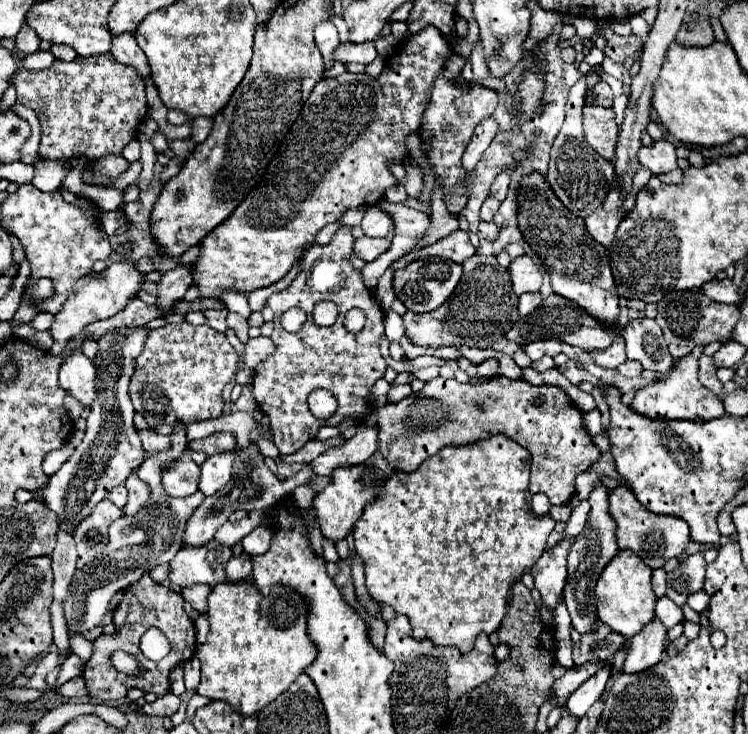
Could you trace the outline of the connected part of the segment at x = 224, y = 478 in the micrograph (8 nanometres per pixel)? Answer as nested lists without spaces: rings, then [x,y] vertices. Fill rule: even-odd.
[[[237,451],[231,453],[221,453],[221,455],[213,455],[209,457],[203,465],[201,465],[201,481],[199,481],[199,491],[209,497],[217,491],[221,491],[227,481],[231,479],[231,465],[237,457]]]

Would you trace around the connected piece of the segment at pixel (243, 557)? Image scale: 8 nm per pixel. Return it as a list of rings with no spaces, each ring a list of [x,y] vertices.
[[[241,553],[241,555],[233,555],[225,567],[227,571],[227,579],[229,581],[243,581],[251,577],[251,563],[249,563],[249,555]]]

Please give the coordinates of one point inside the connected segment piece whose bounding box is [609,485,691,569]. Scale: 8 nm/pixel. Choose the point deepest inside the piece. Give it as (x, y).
(655, 538)

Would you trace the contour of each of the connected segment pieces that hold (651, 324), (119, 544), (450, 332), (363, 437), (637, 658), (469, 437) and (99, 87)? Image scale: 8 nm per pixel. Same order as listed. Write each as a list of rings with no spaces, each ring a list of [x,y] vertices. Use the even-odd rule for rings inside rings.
[[[635,319],[629,321],[623,329],[623,337],[627,343],[627,357],[635,359],[647,371],[665,373],[671,369],[673,359],[667,351],[665,337],[655,319]]]
[[[177,423],[175,433],[171,435],[171,447],[163,453],[149,455],[137,469],[137,477],[141,481],[145,481],[151,489],[149,505],[143,509],[143,513],[133,515],[133,517],[123,515],[117,521],[113,521],[113,525],[109,525],[109,541],[107,541],[105,551],[101,555],[97,555],[85,567],[77,569],[69,595],[65,597],[65,603],[63,603],[69,633],[83,635],[83,633],[99,627],[109,609],[109,603],[117,591],[127,589],[129,585],[139,581],[145,573],[149,573],[153,567],[157,567],[161,563],[169,563],[181,549],[181,537],[185,533],[185,525],[187,525],[193,509],[197,509],[201,505],[201,499],[169,497],[161,489],[161,473],[183,457],[183,451],[187,445],[183,429],[185,429],[185,425]]]
[[[473,255],[463,261],[463,277],[453,291],[453,295],[433,313],[413,313],[403,315],[405,335],[423,347],[441,345],[467,345],[477,349],[487,349],[491,343],[505,337],[505,333],[519,319],[517,295],[511,287],[511,277],[505,267],[497,263],[495,257]]]
[[[359,425],[353,439],[345,441],[339,447],[331,447],[311,461],[313,471],[317,475],[331,475],[333,469],[345,465],[357,465],[367,461],[377,451],[377,427]]]
[[[655,617],[641,633],[629,639],[629,655],[625,661],[625,673],[639,673],[661,661],[665,651],[667,627]]]
[[[435,377],[423,385],[419,393],[411,393],[399,403],[387,403],[377,409],[377,427],[379,427],[379,449],[385,461],[395,471],[413,473],[425,459],[435,455],[441,447],[459,447],[469,445],[481,439],[489,439],[493,435],[507,435],[515,443],[523,445],[533,457],[533,473],[531,473],[531,493],[545,493],[553,505],[565,505],[575,495],[575,477],[589,469],[593,461],[599,459],[599,449],[595,447],[591,435],[583,427],[581,409],[569,399],[569,395],[555,385],[531,385],[523,379],[507,379],[507,377],[491,377],[479,385],[457,383],[455,379]],[[537,395],[545,395],[547,401],[541,407],[535,407],[531,399]]]
[[[83,57],[83,71],[39,69],[31,71],[19,63],[11,85],[17,91],[17,103],[31,107],[41,123],[41,159],[75,159],[85,155],[97,161],[105,155],[121,155],[121,149],[135,139],[137,127],[147,117],[145,81],[129,65],[121,65],[115,57]]]

